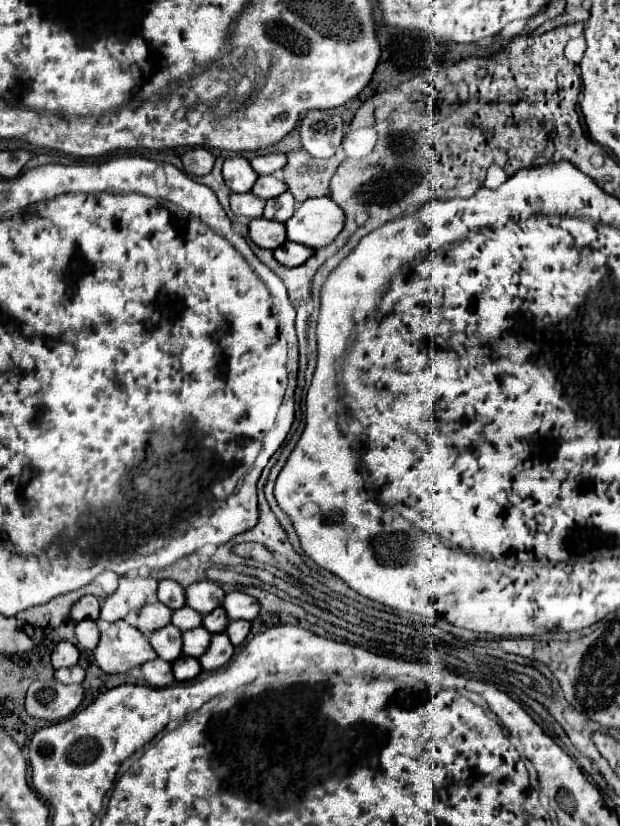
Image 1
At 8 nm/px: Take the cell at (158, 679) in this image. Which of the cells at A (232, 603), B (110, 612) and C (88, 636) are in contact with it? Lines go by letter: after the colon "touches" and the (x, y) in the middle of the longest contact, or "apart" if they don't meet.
A: apart
B: apart
C: apart

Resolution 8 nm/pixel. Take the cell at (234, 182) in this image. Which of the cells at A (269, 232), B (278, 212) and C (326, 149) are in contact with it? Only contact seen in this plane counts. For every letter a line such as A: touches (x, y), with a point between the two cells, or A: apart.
A: apart
B: apart
C: apart

